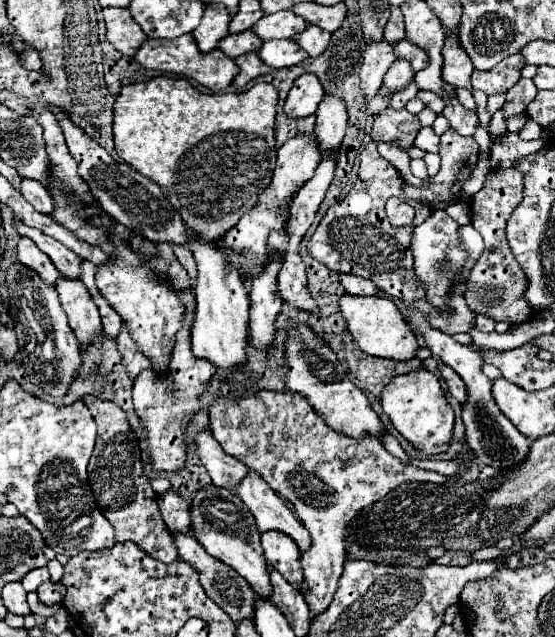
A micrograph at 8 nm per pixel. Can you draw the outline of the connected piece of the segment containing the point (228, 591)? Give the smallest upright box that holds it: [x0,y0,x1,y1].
[173,532,255,620]

